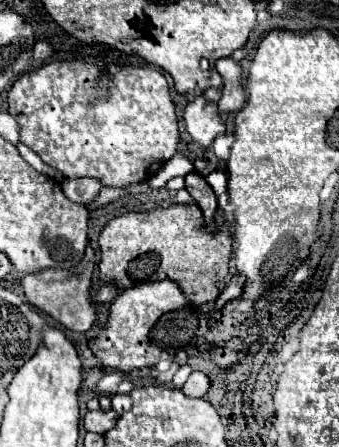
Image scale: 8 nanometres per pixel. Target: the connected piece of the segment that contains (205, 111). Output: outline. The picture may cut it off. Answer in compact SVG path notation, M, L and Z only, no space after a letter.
M203 94L195 96L185 108L185 126L191 138L199 144L209 148L217 134L225 132L225 122L217 112L217 102L209 102Z

